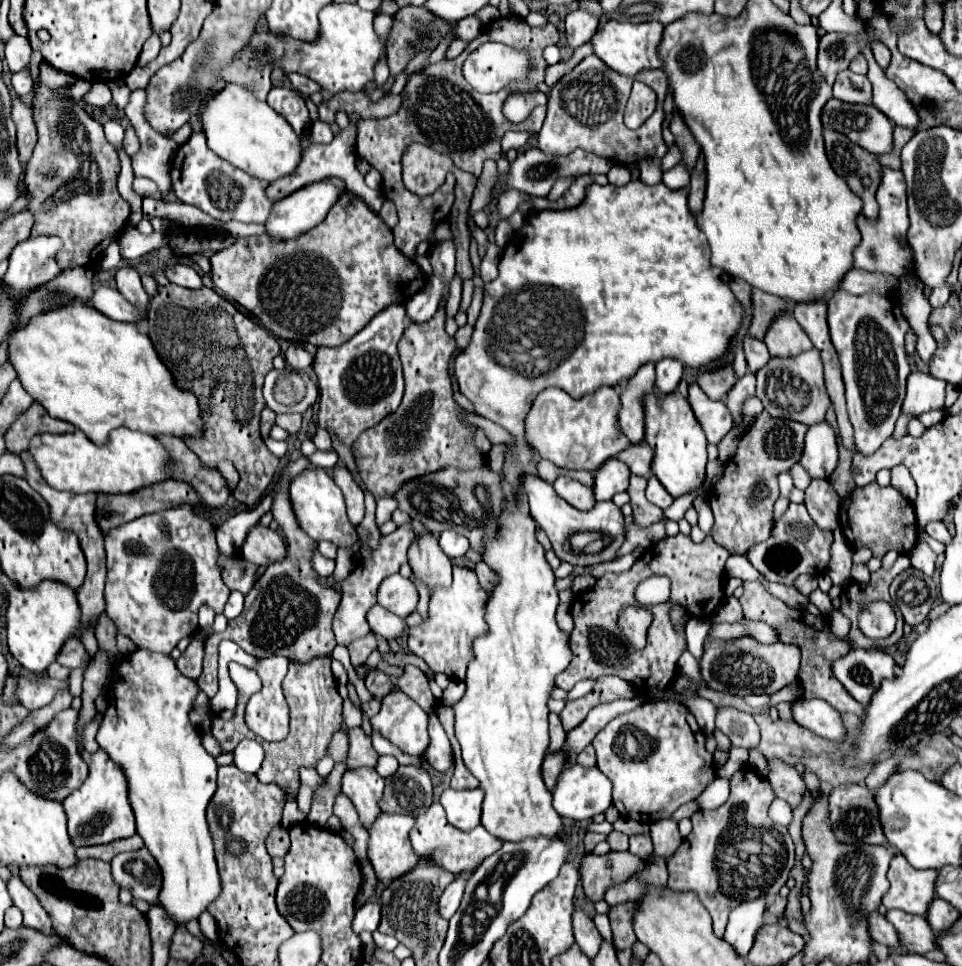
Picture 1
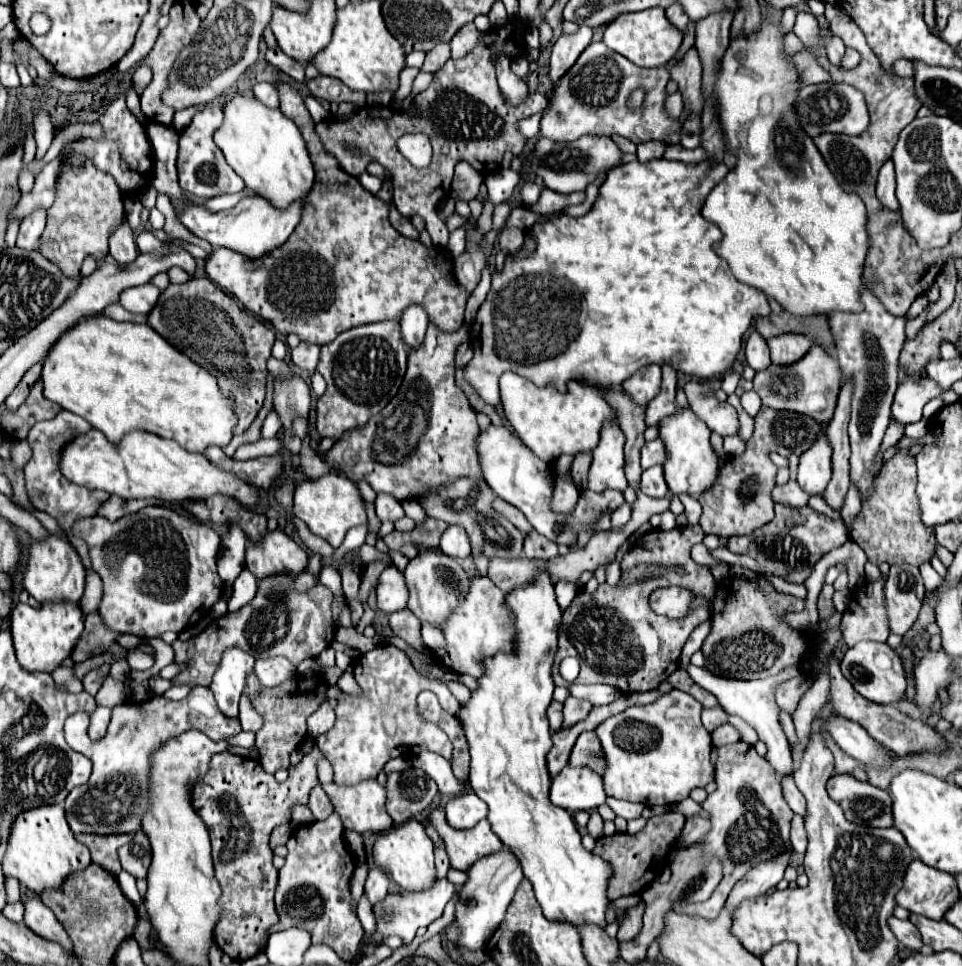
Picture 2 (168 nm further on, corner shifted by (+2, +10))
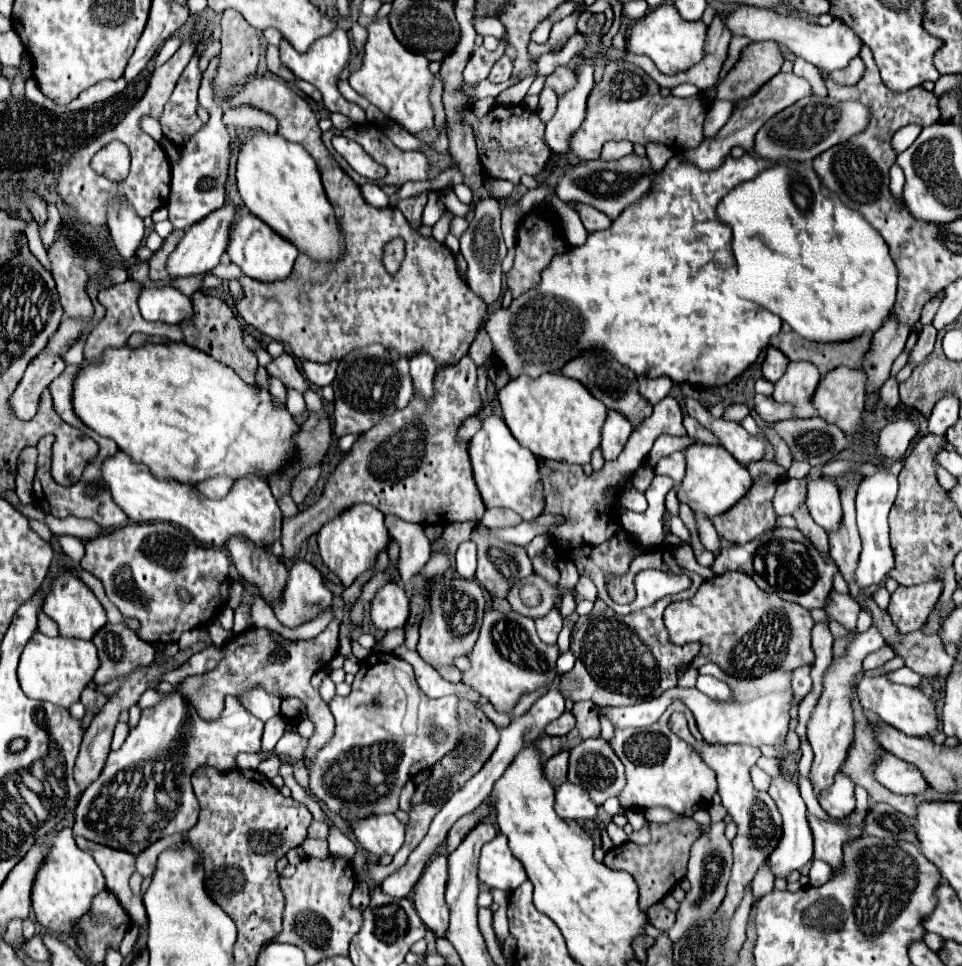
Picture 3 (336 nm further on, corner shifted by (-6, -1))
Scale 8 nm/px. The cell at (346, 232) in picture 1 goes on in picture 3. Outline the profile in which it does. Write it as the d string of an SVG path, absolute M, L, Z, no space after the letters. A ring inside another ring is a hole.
M250 78L234 90L228 106L254 106L270 112L278 120L278 134L288 142L304 146L318 166L326 196L346 236L346 252L338 262L318 264L306 254L300 254L286 280L258 282L242 276L244 298L234 302L238 314L258 332L282 342L296 358L312 362L342 360L354 348L382 344L406 358L426 352L438 368L458 364L468 354L488 306L458 276L450 248L432 236L424 238L412 230L398 208L388 206L378 210L366 204L358 184L354 184L322 144L322 132L308 102L288 88L288 84L272 78ZM398 236L406 242L406 258L400 270L390 274L382 264L382 248Z

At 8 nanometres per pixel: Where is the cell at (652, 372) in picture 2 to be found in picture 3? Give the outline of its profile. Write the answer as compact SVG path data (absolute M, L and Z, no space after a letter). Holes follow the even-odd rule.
M640 376L638 382L640 382L642 396L650 404L658 404L662 398L666 398L668 392L670 392L670 388L672 388L672 384L674 384L668 376L658 376L654 380L646 380L646 376Z

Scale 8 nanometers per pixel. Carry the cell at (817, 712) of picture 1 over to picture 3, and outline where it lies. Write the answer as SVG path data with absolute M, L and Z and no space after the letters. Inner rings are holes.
M880 752L874 772L876 780L896 794L922 794L930 788L930 784L926 784L926 778L922 776L922 772L918 772L916 766L896 758L890 752Z

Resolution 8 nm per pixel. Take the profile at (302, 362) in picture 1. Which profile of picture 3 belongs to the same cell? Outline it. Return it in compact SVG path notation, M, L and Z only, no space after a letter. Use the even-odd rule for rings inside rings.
M304 360L302 364L304 368L304 376L308 378L310 384L314 386L328 386L332 384L334 376L336 376L336 368L338 368L338 362L328 362L328 364L318 364L318 362L310 362L310 360Z

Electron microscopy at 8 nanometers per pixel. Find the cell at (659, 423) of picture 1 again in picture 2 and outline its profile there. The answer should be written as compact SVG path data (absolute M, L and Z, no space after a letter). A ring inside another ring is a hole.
M686 407L662 419L658 425L658 431L668 453L666 463L662 465L668 489L674 495L680 495L680 493L704 493L708 487L712 487L722 465L710 445L708 425L690 407Z

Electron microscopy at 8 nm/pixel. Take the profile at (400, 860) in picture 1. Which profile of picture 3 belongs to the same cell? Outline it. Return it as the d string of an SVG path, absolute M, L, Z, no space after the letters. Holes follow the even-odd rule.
M434 856L426 866L422 878L414 888L414 908L422 922L442 938L448 924L448 904L444 900L448 880L448 860L446 856Z

